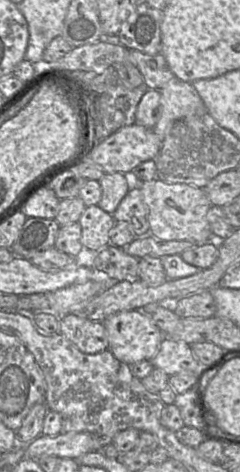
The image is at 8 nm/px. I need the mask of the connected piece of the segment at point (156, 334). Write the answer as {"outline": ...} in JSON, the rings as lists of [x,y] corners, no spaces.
{"outline":[[[142,310],[114,313],[103,321],[108,350],[128,365],[152,361],[157,354],[163,333]]]}

